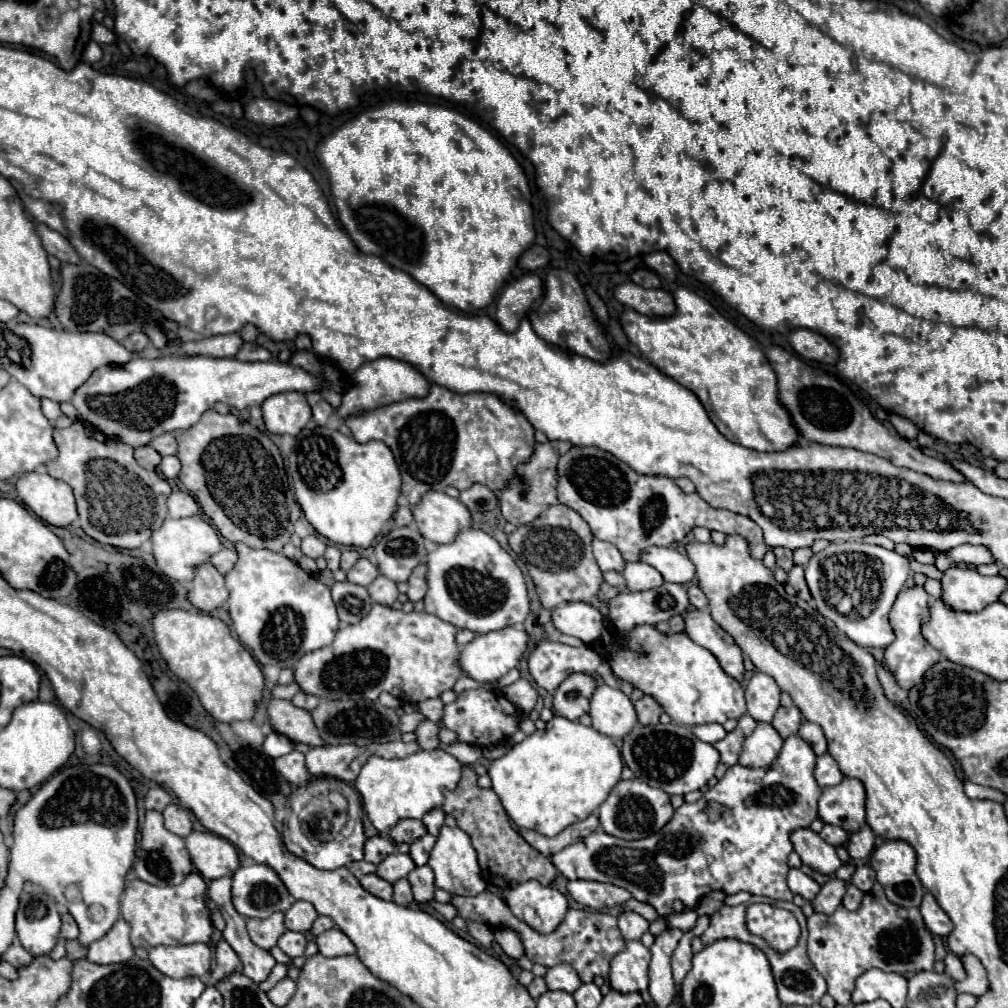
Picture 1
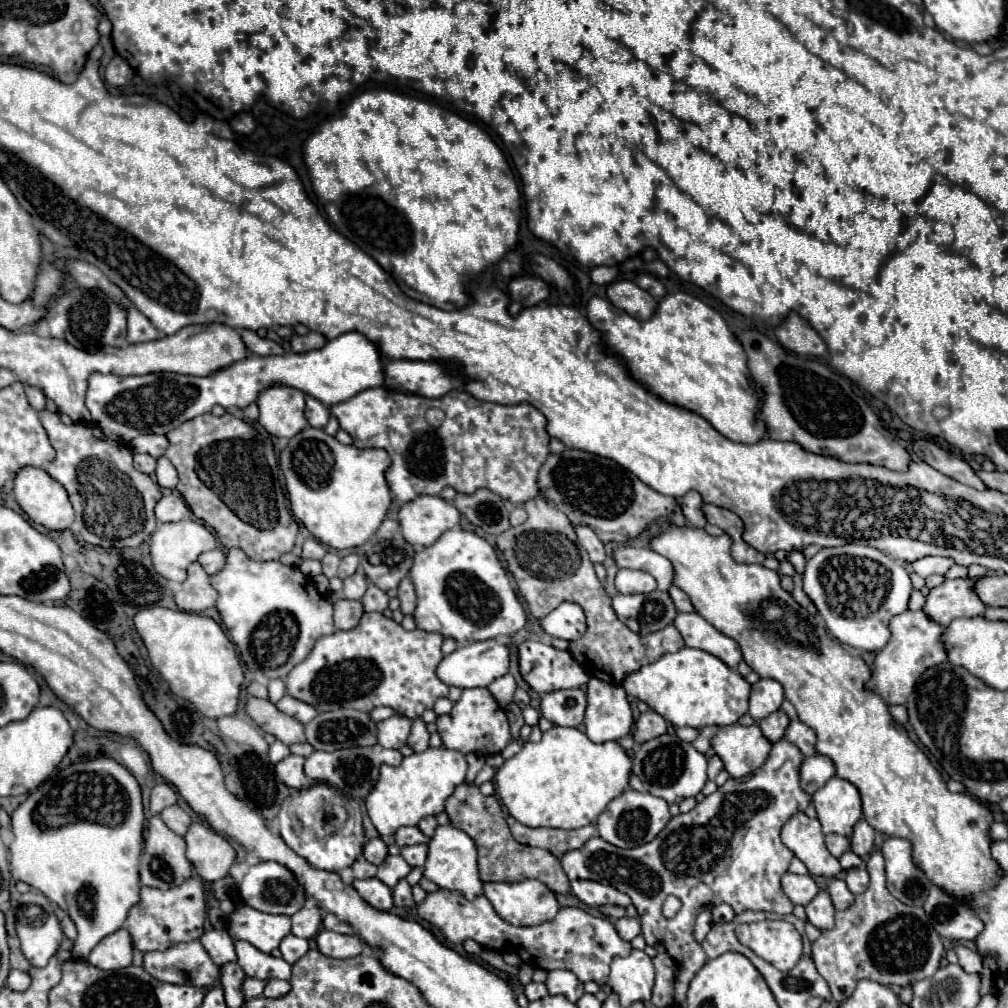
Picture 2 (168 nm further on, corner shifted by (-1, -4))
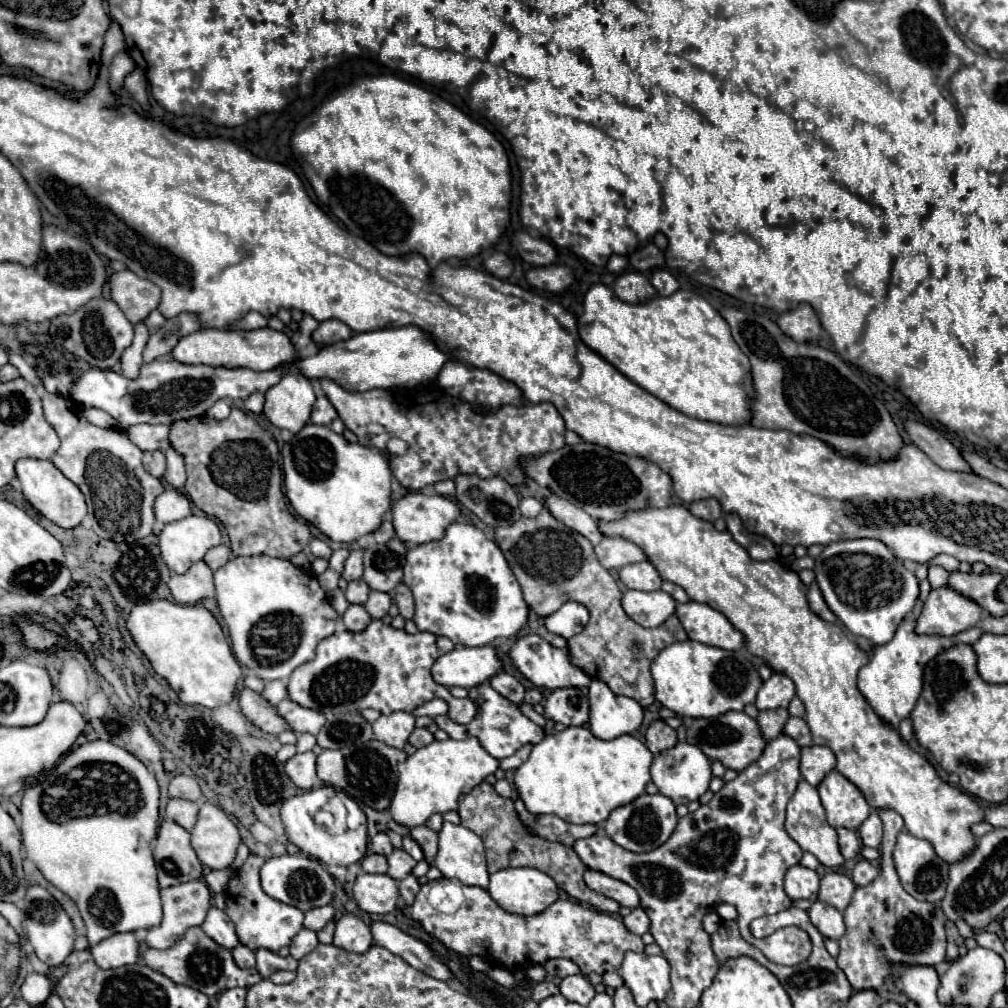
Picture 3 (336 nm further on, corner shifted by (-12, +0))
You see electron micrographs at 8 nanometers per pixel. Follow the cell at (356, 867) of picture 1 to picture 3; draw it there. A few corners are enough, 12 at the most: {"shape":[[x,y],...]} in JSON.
{"shape":[[368,853],[362,861],[364,873],[386,873],[384,855]]}

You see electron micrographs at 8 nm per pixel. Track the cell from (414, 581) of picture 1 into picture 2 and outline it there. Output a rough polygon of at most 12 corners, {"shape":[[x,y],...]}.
{"shape":[[409,577],[401,579],[397,597],[403,615],[415,611],[415,587]]}

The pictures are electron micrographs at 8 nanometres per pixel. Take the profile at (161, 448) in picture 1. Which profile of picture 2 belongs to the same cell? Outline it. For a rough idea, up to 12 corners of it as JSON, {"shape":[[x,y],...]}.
{"shape":[[139,435],[129,443],[133,453],[161,457],[169,447],[165,435]]}

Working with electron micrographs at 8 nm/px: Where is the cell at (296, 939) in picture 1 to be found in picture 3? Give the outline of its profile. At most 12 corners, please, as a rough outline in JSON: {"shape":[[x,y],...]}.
{"shape":[[300,929],[290,943],[290,955],[302,959],[318,945],[316,933]]}

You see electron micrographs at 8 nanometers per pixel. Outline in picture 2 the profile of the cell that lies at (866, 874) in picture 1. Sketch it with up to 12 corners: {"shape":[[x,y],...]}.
{"shape":[[865,867],[849,869],[845,883],[853,895],[869,885]]}

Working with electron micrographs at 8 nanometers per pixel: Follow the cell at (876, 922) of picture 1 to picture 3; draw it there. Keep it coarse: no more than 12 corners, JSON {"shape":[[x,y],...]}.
{"shape":[[884,823],[880,875],[844,911],[838,967],[856,991],[946,959],[938,907],[906,893]]}

